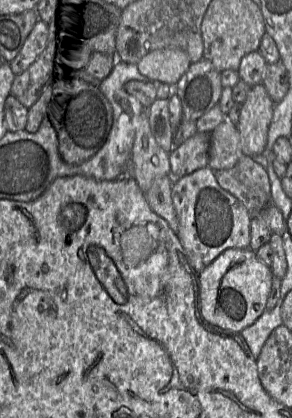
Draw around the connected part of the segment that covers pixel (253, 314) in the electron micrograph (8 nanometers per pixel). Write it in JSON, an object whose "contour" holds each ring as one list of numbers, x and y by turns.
{"contour":[[229,248,219,254,199,274,199,313,215,327,240,333,266,309,273,274,250,248]]}

